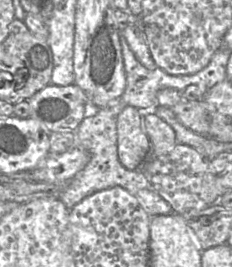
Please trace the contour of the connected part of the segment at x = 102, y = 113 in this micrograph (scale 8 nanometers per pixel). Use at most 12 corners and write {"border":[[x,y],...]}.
{"border":[[120,101],[90,106],[75,131],[90,155],[59,200],[71,210],[85,198],[122,187],[151,218],[175,214],[139,169],[120,163]]}

